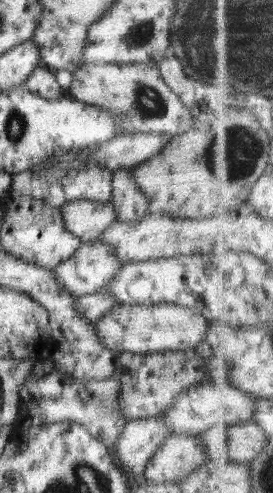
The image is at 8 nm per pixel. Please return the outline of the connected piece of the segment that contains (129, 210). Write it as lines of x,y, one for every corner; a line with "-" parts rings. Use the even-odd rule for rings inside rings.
118,169
112,172
112,202
120,222
138,221
148,212
148,200
142,194
133,172

